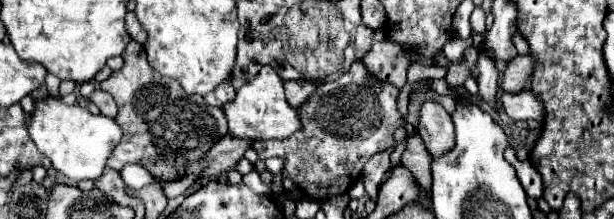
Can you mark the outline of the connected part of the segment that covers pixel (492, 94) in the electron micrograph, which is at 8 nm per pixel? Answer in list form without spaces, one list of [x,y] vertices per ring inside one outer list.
[[[479,54],[475,66],[471,68],[471,78],[479,84],[479,96],[491,104],[497,100],[497,84],[499,84],[499,70],[495,62],[487,54]]]

